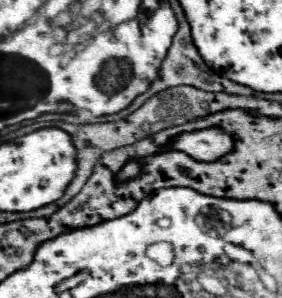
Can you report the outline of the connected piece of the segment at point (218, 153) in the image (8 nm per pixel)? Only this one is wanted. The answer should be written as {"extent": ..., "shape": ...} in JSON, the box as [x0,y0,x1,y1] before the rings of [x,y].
{"extent":[162,128,236,162],"shape":[[[204,128],[178,134],[162,150],[178,150],[196,162],[216,162],[236,150],[236,138],[222,128]]]}

